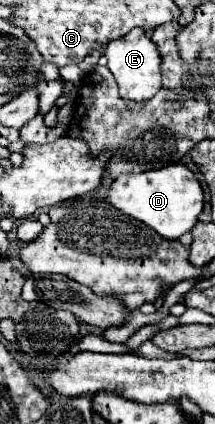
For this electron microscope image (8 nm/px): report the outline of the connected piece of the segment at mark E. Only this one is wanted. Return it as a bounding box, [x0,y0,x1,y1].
[105,28,161,102]

